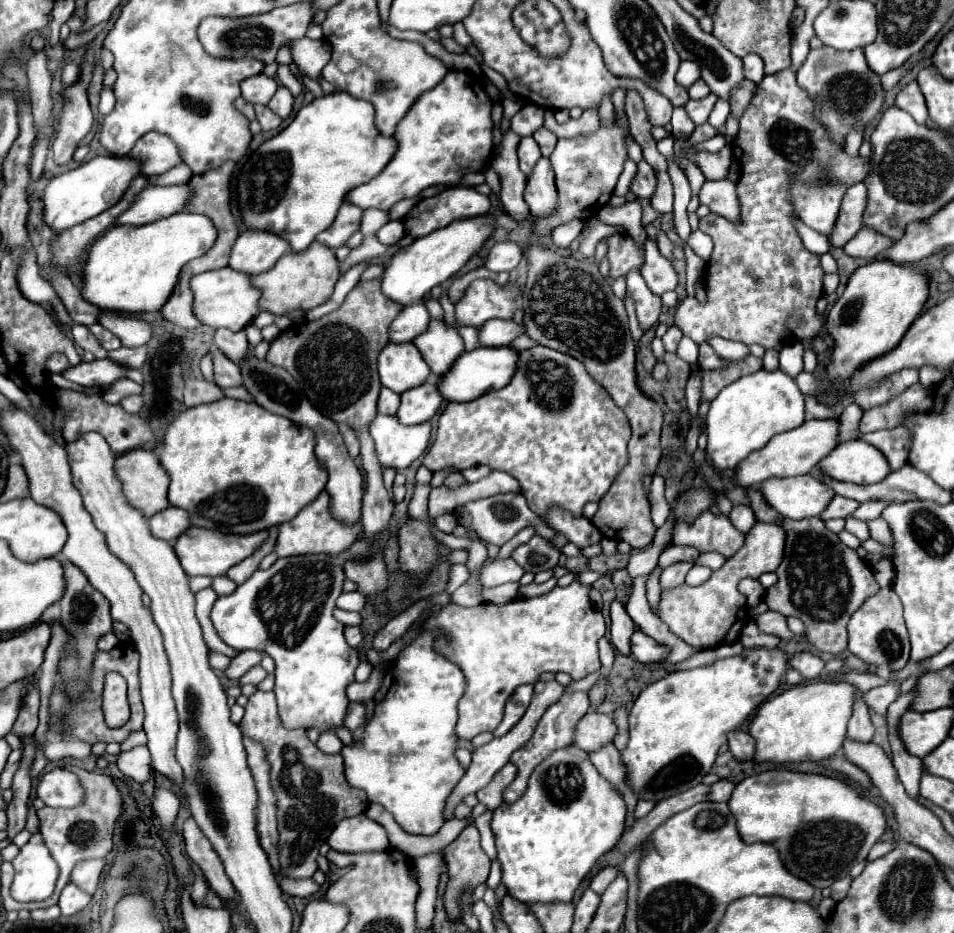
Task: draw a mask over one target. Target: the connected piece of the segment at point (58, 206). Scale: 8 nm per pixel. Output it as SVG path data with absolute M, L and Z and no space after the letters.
M97 156L89 162L83 162L75 170L69 170L61 176L55 176L49 180L45 192L43 192L43 222L51 226L57 234L73 228L75 224L81 224L103 210L117 204L121 198L121 192L129 186L129 180L139 174L139 164L129 160L129 156L113 158L113 156Z

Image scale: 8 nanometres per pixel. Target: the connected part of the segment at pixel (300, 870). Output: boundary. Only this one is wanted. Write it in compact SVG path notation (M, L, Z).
M257 690L249 696L245 716L239 726L249 738L265 746L267 760L271 762L271 786L277 796L279 874L297 880L311 878L317 872L319 846L339 820L367 810L367 794L347 782L341 754L325 754L307 738L305 730L285 730L281 726L273 692Z

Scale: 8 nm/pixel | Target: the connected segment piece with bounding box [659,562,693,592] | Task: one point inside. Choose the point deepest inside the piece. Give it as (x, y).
(674, 576)

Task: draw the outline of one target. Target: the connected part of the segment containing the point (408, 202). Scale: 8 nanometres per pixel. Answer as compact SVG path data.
M413 196L413 198L405 198L405 200L401 200L401 202L397 202L391 210L389 210L389 214L391 214L391 218L395 220L395 218L405 218L407 216L407 212L415 206L419 202L419 196Z

